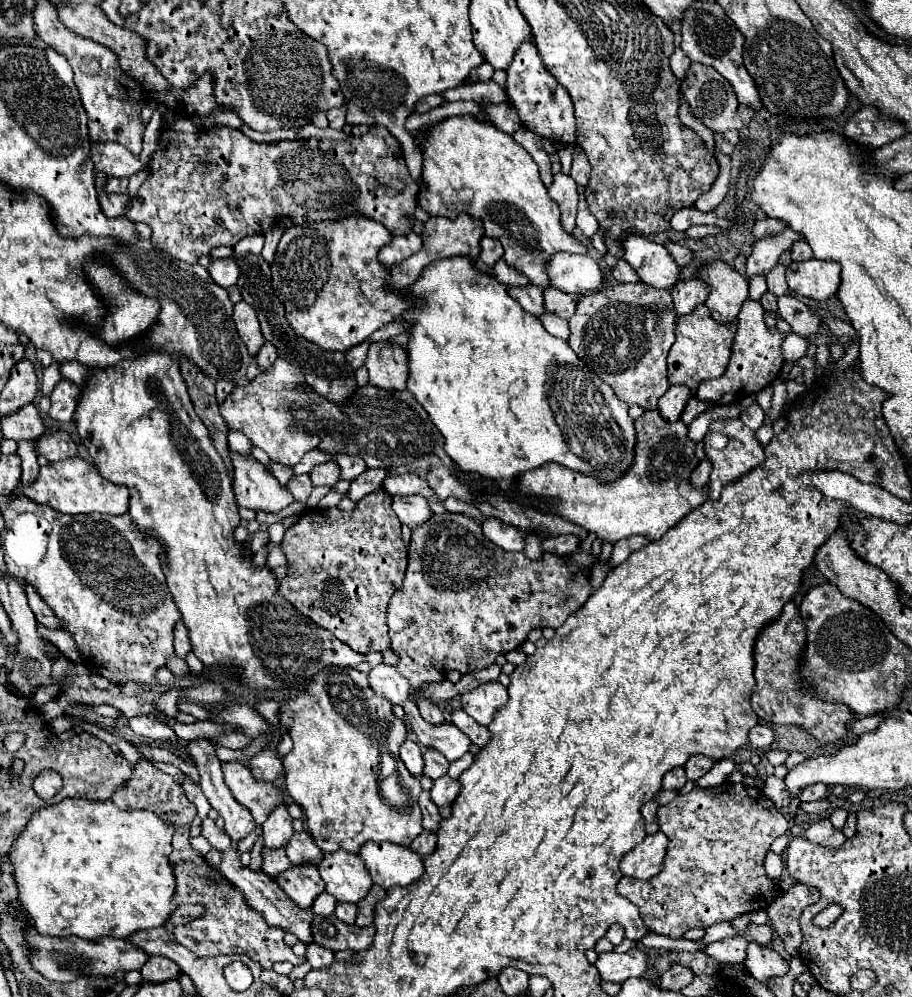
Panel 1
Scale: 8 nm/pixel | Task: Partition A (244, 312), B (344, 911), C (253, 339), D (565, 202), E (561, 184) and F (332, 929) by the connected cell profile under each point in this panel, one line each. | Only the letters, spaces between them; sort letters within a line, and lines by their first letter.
A C
B
D E
F

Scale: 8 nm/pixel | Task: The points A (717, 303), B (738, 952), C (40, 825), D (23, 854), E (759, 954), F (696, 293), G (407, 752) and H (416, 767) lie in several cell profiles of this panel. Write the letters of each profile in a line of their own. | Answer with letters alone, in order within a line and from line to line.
A
B
C D
E
F
G H

